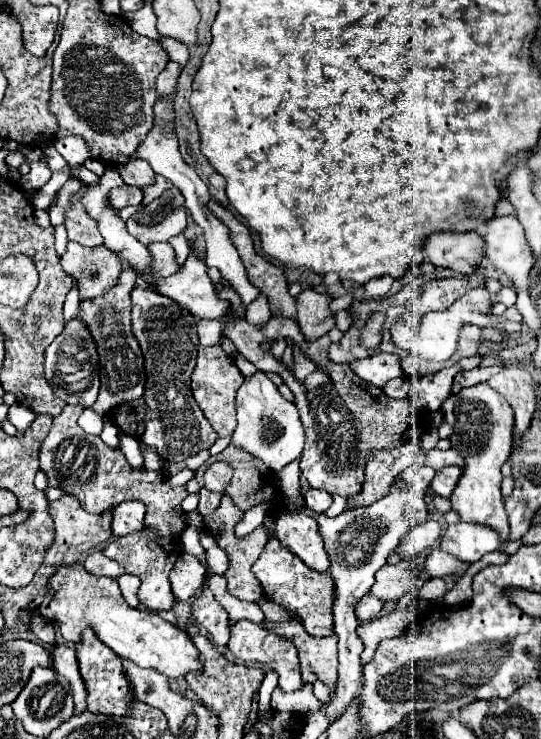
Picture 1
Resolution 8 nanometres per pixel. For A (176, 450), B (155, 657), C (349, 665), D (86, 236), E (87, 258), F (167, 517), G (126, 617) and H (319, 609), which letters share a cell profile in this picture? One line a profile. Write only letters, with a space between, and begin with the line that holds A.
A
B G
C
D
E
F
H

